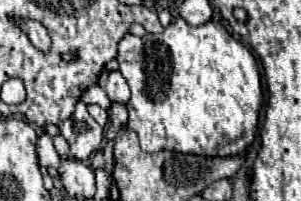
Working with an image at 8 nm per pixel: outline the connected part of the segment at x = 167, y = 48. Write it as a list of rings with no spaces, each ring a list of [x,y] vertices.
[[[178,17],[158,35],[126,35],[118,43],[116,59],[120,63],[120,73],[132,91],[132,97],[126,103],[130,115],[128,129],[138,133],[142,151],[156,153],[160,149],[168,149],[202,157],[232,157],[244,155],[256,139],[258,115],[262,107],[260,67],[252,51],[236,41],[220,23],[208,21],[192,27]]]

